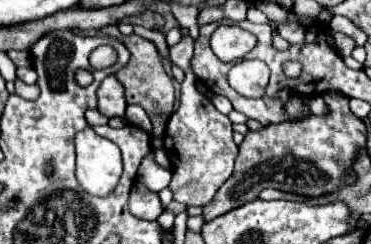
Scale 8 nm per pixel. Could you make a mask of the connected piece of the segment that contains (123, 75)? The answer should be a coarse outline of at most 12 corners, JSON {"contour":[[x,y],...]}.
{"contour":[[117,25],[101,30],[120,38],[130,61],[116,73],[126,101],[144,107],[162,137],[174,87],[156,45]]}

